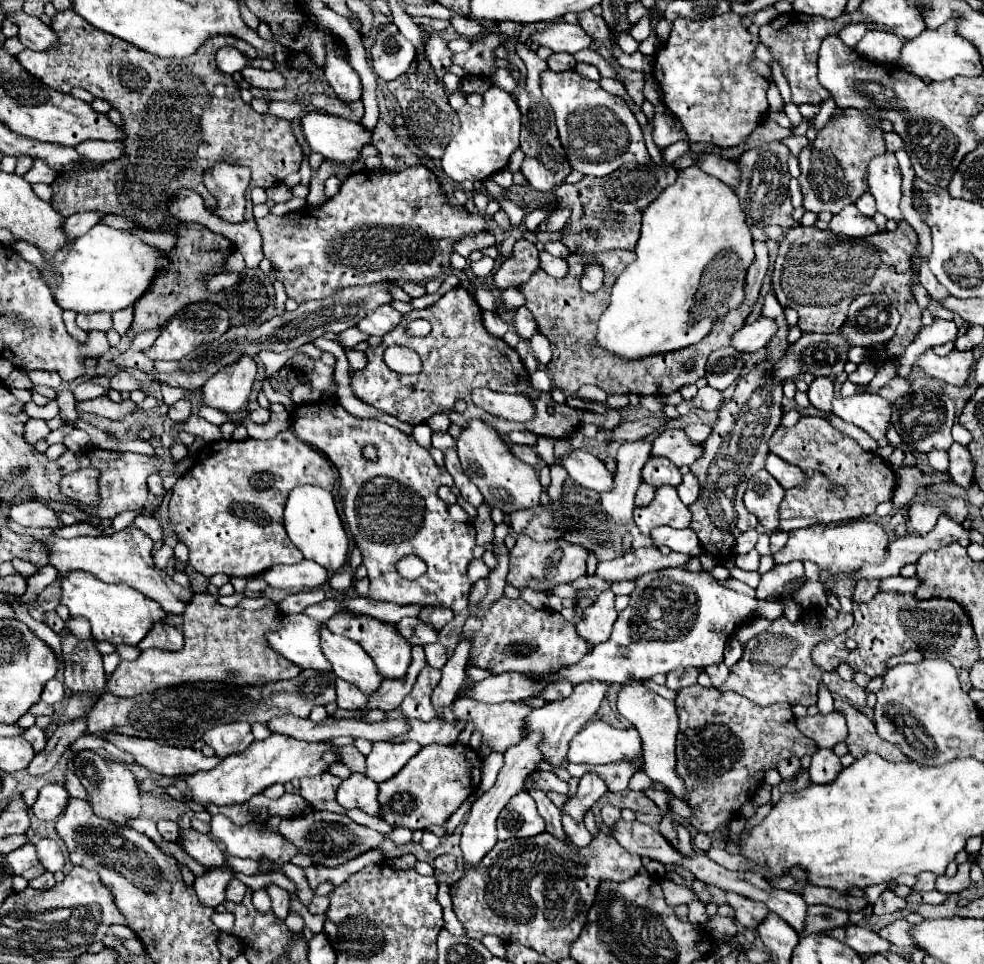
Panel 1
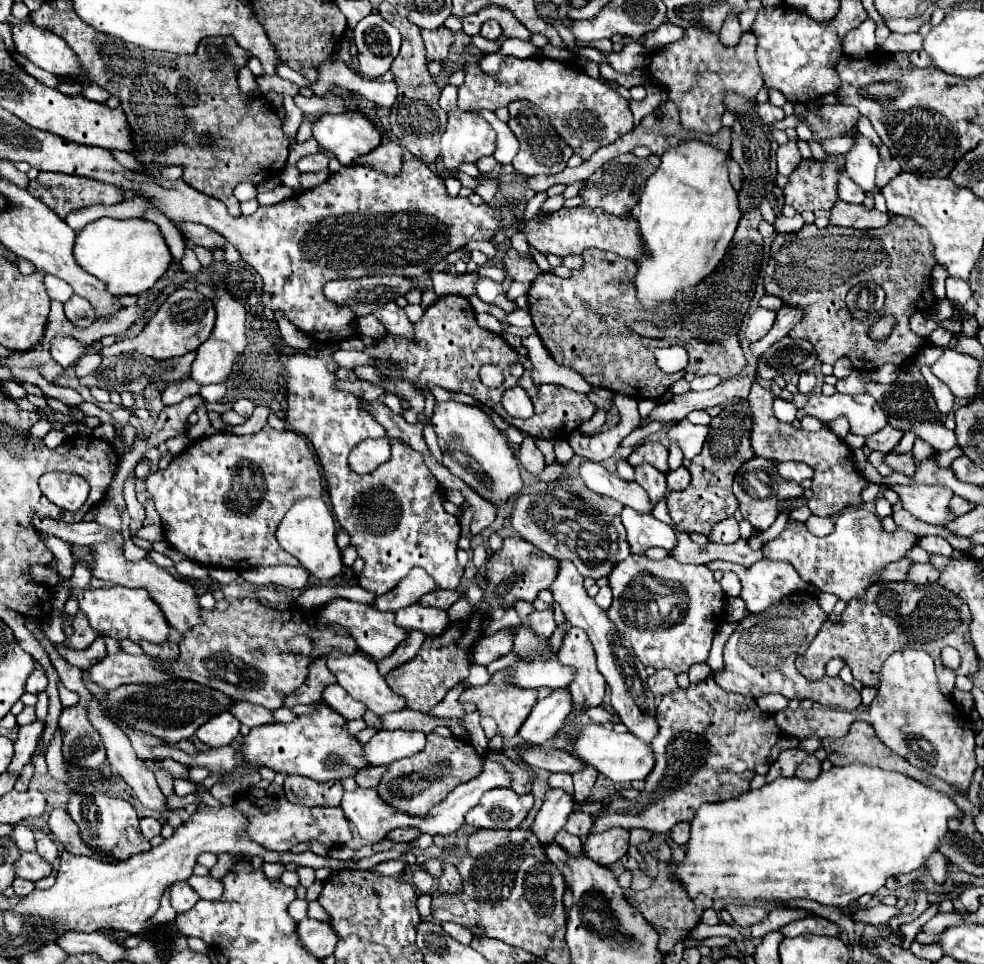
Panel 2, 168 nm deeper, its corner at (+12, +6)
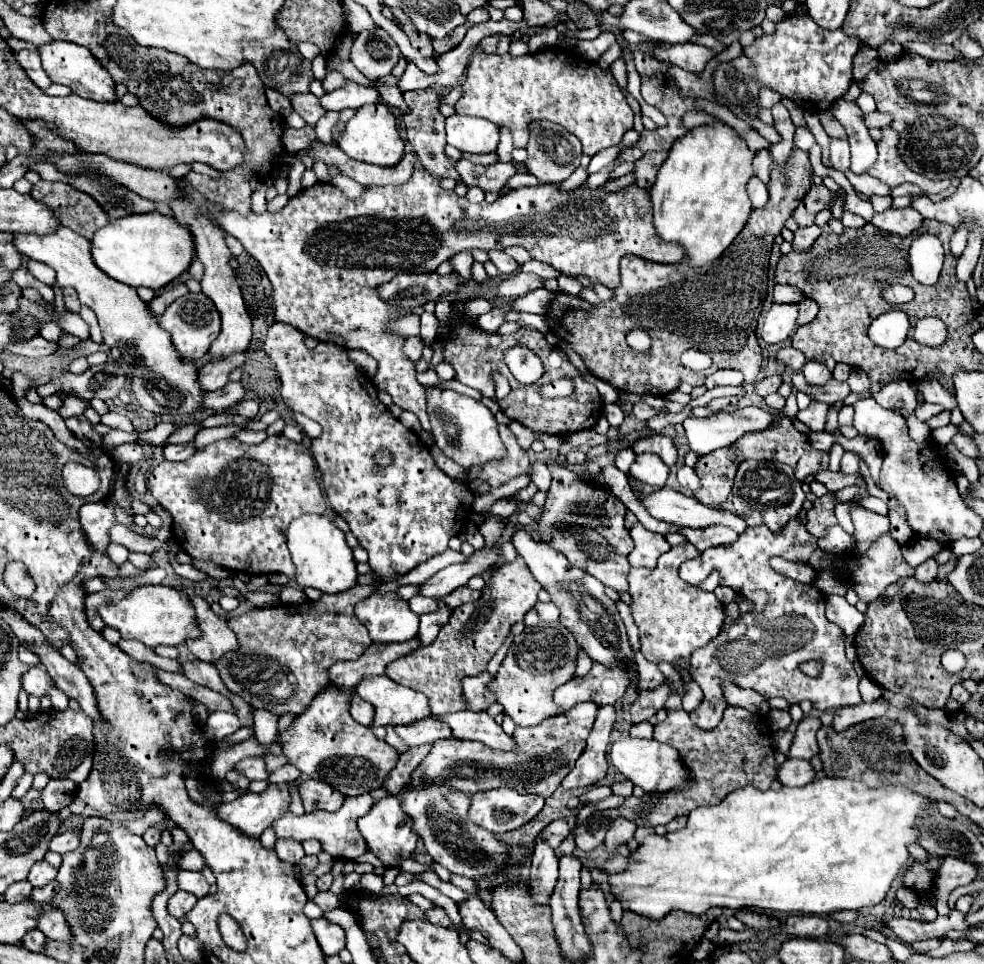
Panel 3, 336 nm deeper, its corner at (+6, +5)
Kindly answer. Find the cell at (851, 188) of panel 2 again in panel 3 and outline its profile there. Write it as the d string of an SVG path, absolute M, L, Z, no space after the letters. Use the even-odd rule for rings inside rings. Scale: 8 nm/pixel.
M837 138L831 140L831 162L833 162L833 168L837 168L841 172L849 168L849 144L847 144L847 140L837 140Z

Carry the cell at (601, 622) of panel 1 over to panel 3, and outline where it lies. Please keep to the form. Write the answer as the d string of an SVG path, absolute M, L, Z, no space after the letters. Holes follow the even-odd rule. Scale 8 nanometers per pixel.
M577 704L565 716L547 718L545 722L529 728L517 726L511 736L515 740L515 750L511 752L493 750L481 742L465 742L457 738L437 740L429 756L413 772L411 784L419 786L423 780L427 780L429 784L445 784L451 790L461 790L469 796L481 790L507 786L521 794L537 794L549 798L565 774L573 770L577 758L585 750L585 740L591 732L597 710L599 704Z

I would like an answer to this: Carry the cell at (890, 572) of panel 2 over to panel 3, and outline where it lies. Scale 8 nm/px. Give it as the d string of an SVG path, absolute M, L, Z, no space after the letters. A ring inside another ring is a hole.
M929 558L929 560L925 560L923 564L917 566L915 578L919 582L933 582L937 578L937 568L939 568L939 564L935 562L935 558Z

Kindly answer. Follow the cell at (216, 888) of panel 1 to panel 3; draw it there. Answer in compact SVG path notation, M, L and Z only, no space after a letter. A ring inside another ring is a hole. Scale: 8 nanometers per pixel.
M177 890L177 892L169 898L169 902L167 902L167 912L169 912L171 916L175 916L177 920L181 920L189 910L193 910L195 902L197 902L197 898L195 898L193 894L183 892L183 890Z

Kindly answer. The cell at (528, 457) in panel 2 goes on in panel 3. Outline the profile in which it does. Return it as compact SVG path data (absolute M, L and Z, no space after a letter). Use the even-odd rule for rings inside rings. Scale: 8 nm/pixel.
M535 462L531 468L531 482L537 486L537 490L547 492L551 486L551 472L543 462Z

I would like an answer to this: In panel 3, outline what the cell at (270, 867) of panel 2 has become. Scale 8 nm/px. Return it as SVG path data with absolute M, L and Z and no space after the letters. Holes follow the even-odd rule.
M279 838L277 844L275 844L275 852L277 852L277 856L279 856L281 860L291 862L291 864L297 864L297 862L305 856L303 846L301 846L299 842L291 840L291 838L287 838L287 840L281 840L281 838Z

